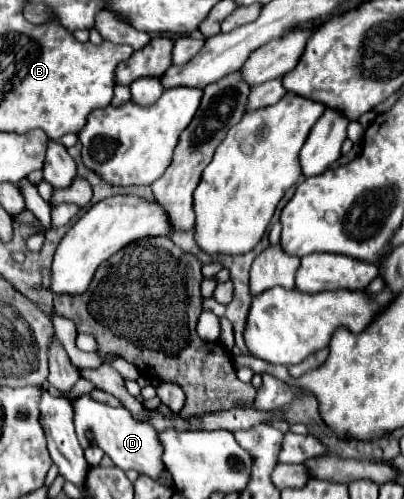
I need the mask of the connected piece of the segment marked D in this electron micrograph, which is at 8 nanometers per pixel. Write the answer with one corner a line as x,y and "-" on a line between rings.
79,395
73,401
73,423
81,447
101,447
119,469
135,469
137,473
145,473
155,481
159,481
159,475
165,471
161,461
163,447
157,439
157,431
149,423
135,421
127,409
115,409
95,401
91,395

